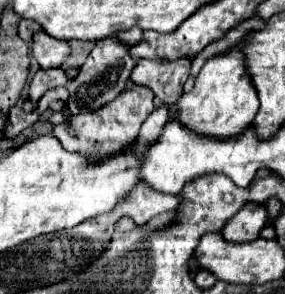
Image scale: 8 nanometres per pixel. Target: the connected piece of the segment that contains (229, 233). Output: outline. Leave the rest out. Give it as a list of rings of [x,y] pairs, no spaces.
[[[248,202],[232,220],[228,220],[228,224],[222,228],[222,236],[228,242],[252,242],[260,238],[260,232],[266,224],[268,224],[266,206]]]

